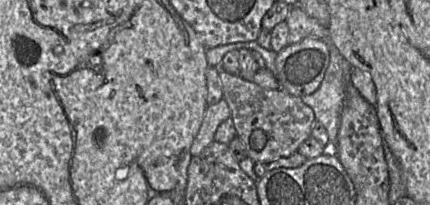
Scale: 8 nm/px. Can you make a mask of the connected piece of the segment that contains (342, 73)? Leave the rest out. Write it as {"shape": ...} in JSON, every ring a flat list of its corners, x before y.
{"shape":[[330,40,326,41,329,49,329,65,319,88,312,94,301,97,312,108,318,120,326,129,329,139,329,151,335,153,336,138,340,125,341,111,345,101,345,88,352,66,340,54]]}

